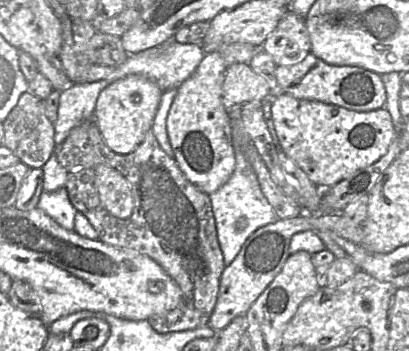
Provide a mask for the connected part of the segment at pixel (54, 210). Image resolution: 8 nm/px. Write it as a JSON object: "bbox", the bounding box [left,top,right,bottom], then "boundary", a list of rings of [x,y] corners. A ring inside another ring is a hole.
{"bbox":[37,188,77,230],"boundary":[[[59,188],[53,192],[43,190],[37,207],[64,229],[74,230],[74,217],[77,210],[71,204],[65,188]]]}

